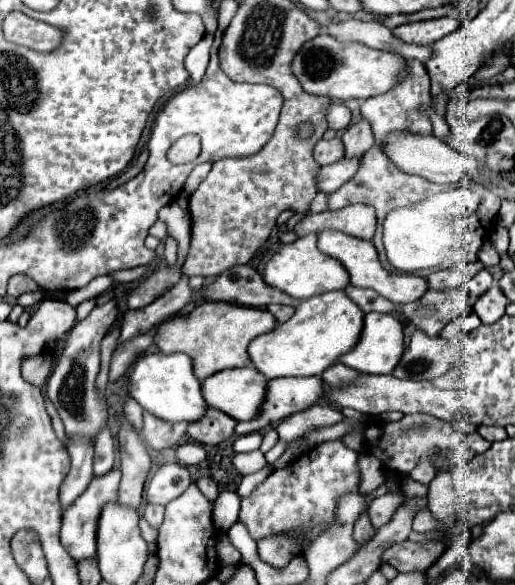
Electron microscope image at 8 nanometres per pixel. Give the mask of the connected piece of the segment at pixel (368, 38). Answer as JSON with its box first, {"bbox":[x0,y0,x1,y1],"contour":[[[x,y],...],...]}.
{"bbox":[327,20,433,62],"contour":[[[347,20],[347,22],[331,22],[327,26],[327,34],[335,36],[343,42],[361,42],[377,50],[389,50],[397,52],[405,58],[415,58],[421,62],[427,62],[433,56],[431,46],[419,46],[419,44],[407,44],[393,36],[391,28],[379,22],[359,22],[359,20]]]}

